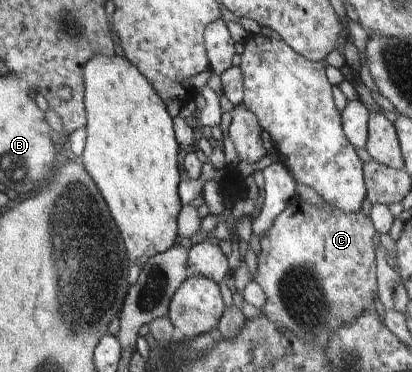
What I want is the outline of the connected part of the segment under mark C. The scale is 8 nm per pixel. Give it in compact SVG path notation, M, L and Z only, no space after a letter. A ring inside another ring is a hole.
M294 200L274 220L272 228L259 240L260 254L253 280L266 294L263 314L272 324L276 324L278 330L288 328L306 346L314 342L318 350L326 350L334 330L338 330L342 324L354 322L360 314L375 309L378 282L373 237L376 231L362 209L348 213L326 203L322 209L313 205L311 210L310 214L303 212L297 200Z

